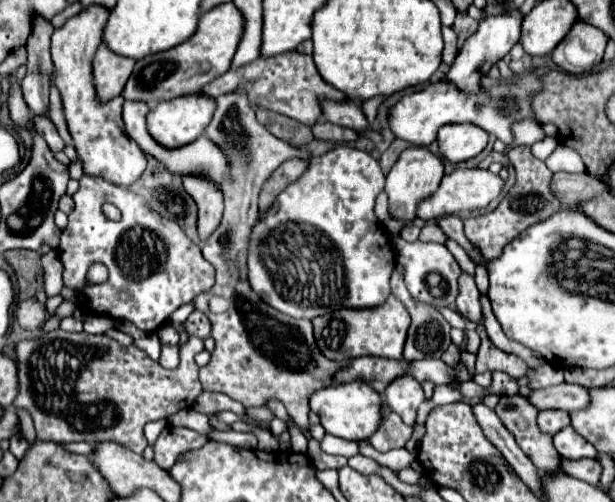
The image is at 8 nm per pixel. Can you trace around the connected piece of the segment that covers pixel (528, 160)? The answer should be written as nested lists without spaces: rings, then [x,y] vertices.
[[[517,145],[513,147],[509,153],[507,153],[515,173],[517,173],[517,179],[515,179],[515,185],[509,189],[507,197],[495,207],[495,211],[491,213],[483,213],[483,215],[469,215],[465,217],[465,235],[467,239],[477,245],[481,249],[481,253],[489,259],[495,259],[503,253],[503,247],[507,243],[511,243],[515,237],[519,237],[527,227],[539,223],[539,221],[545,221],[547,217],[555,215],[559,209],[561,209],[561,203],[559,199],[553,195],[549,183],[551,183],[551,177],[553,173],[545,167],[543,161],[535,159],[531,155],[531,149],[529,147],[523,147],[523,145]]]

